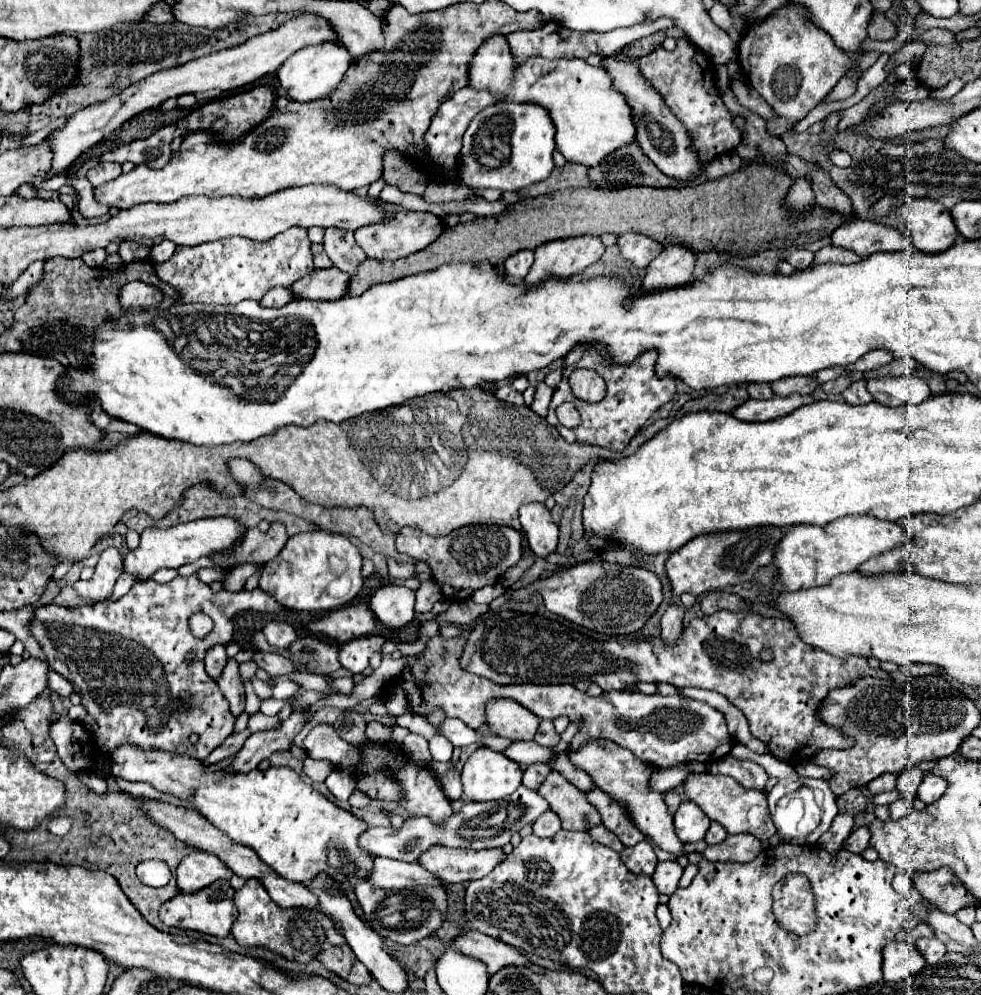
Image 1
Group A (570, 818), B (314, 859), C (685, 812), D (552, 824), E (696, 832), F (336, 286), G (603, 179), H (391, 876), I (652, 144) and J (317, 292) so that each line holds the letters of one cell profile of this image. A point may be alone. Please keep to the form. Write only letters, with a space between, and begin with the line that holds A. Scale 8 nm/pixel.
A
B
C E
D
F J
G
H
I

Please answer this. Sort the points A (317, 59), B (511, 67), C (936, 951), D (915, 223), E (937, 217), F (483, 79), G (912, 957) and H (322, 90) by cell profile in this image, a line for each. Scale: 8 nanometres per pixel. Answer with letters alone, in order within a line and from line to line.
A H
B F
C
D E
G

